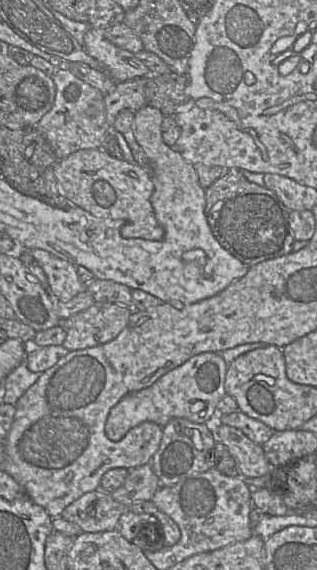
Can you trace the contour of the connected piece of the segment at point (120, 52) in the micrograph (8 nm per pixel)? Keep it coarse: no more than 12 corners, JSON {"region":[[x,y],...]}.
{"region":[[90,27],[83,47],[116,82],[151,75],[135,54]]}

